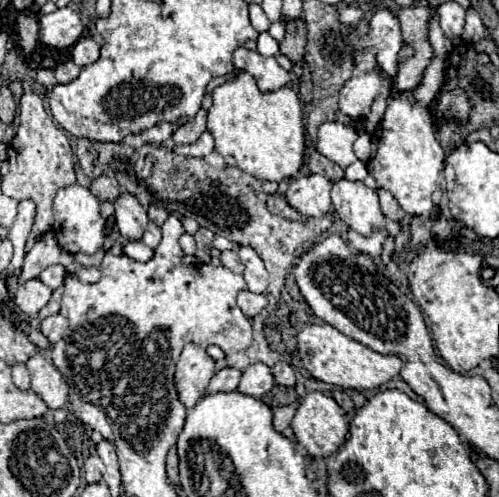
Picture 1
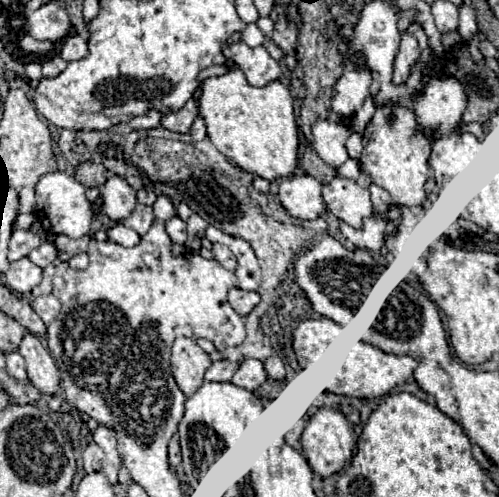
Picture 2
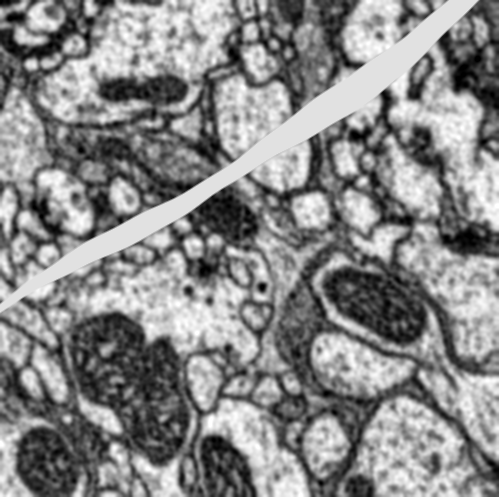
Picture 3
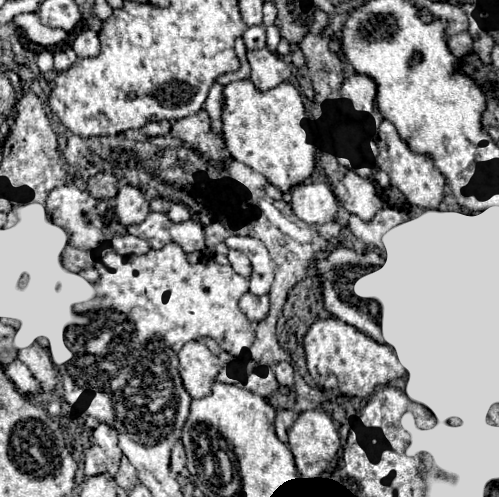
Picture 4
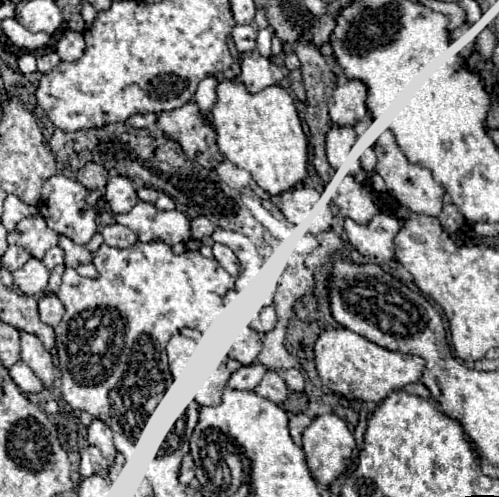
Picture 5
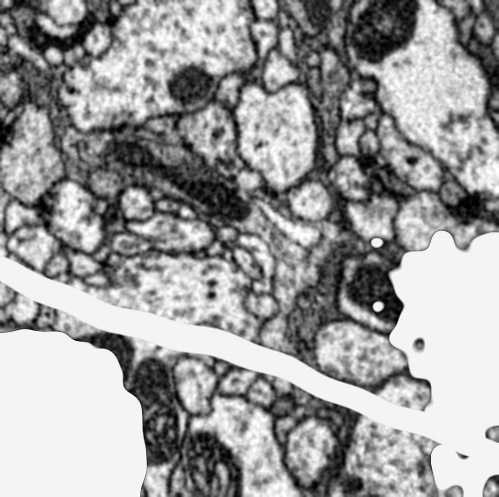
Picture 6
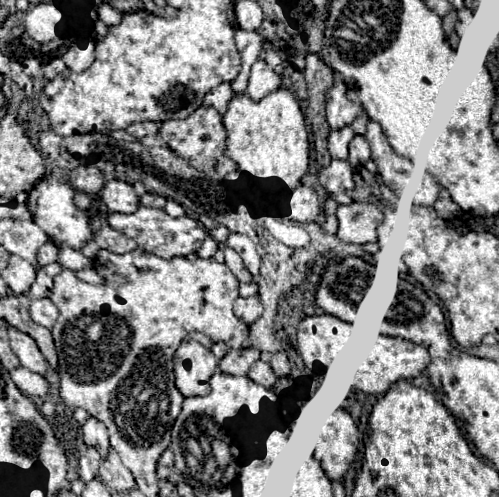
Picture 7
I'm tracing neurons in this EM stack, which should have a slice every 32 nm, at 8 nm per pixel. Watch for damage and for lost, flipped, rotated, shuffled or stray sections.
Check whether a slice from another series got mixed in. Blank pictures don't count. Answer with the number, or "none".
none

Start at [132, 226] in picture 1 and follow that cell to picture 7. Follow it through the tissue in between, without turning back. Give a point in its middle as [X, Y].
[118, 197]

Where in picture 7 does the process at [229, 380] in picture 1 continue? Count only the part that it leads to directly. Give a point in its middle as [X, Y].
[237, 362]

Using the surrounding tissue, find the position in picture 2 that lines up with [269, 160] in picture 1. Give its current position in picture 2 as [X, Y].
[261, 155]

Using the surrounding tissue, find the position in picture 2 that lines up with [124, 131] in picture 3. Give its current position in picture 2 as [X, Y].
[120, 131]

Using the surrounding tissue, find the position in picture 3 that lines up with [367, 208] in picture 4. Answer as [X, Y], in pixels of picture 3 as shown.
[365, 219]

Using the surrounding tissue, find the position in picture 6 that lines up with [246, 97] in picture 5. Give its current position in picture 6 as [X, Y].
[265, 95]

